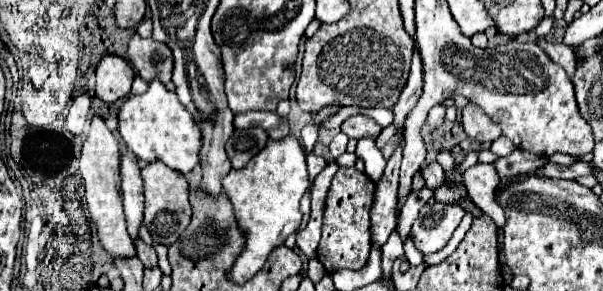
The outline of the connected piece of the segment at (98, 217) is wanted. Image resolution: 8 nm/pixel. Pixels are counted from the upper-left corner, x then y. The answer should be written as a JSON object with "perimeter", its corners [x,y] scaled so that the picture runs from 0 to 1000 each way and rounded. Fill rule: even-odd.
{"perimeter":[[[154,399],[148,433],[148,467],[134,515],[134,605],[141,632],[141,687],[144,687],[144,729],[151,756],[161,777],[161,811],[171,845],[171,859],[184,887],[221,887],[224,845],[217,838],[217,811],[211,797],[207,735],[204,735],[204,694],[197,694],[197,495],[191,467],[177,447],[171,405]]]}

